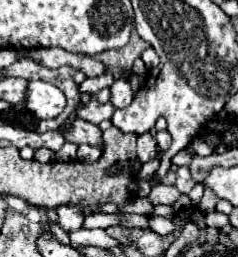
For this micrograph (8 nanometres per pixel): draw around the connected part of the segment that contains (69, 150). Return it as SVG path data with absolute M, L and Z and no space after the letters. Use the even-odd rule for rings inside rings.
M66 141L62 148L55 153L56 160L62 162L68 162L76 160L78 146L72 142Z

